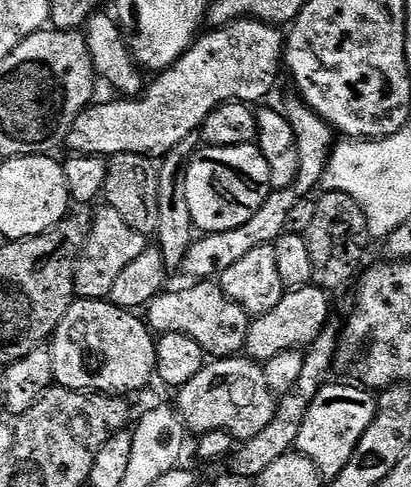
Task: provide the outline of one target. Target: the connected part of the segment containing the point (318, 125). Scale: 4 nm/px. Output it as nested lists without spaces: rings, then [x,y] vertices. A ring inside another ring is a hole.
[[[291,95],[287,99],[284,112],[296,135],[296,151],[300,151],[300,171],[296,179],[287,189],[271,192],[269,199],[262,204],[260,211],[256,211],[256,215],[252,215],[252,219],[248,219],[248,223],[232,231],[207,233],[194,240],[188,247],[188,255],[182,264],[184,273],[187,273],[190,279],[221,278],[222,273],[228,271],[232,263],[244,259],[248,251],[271,244],[280,234],[286,232],[288,214],[292,212],[292,207],[296,207],[298,201],[309,198],[314,188],[319,188],[330,152],[336,144],[336,134],[328,122],[320,119],[320,115],[316,115],[316,111],[309,109],[297,96]]]

